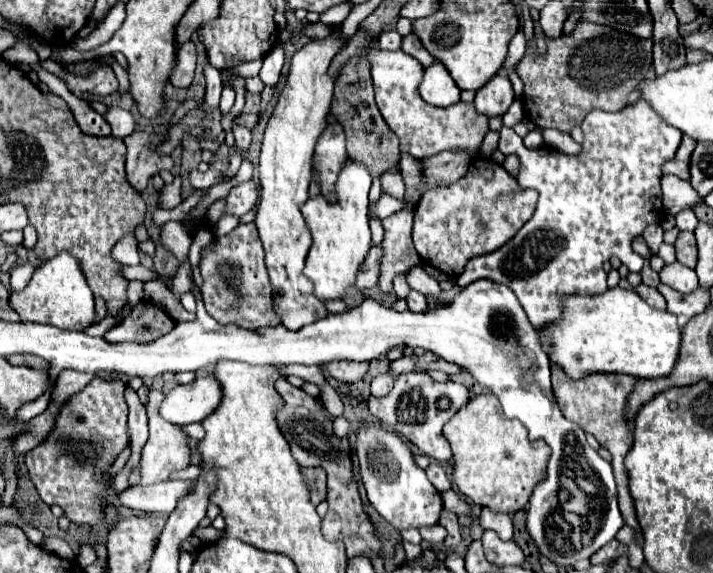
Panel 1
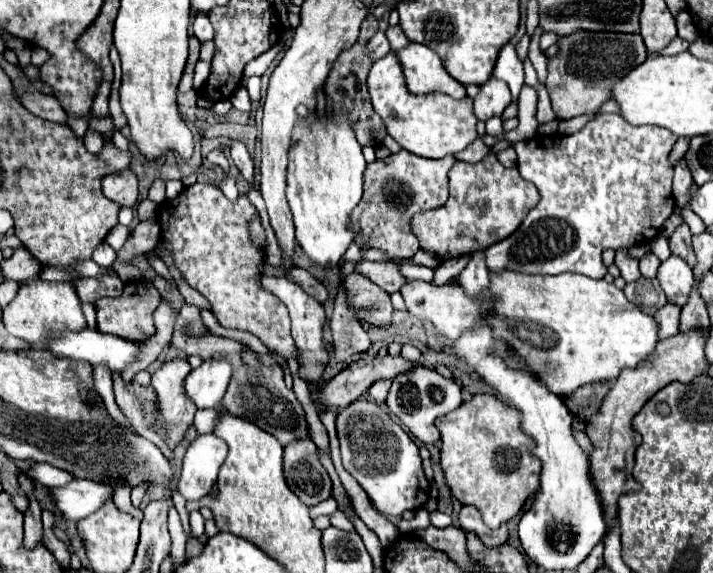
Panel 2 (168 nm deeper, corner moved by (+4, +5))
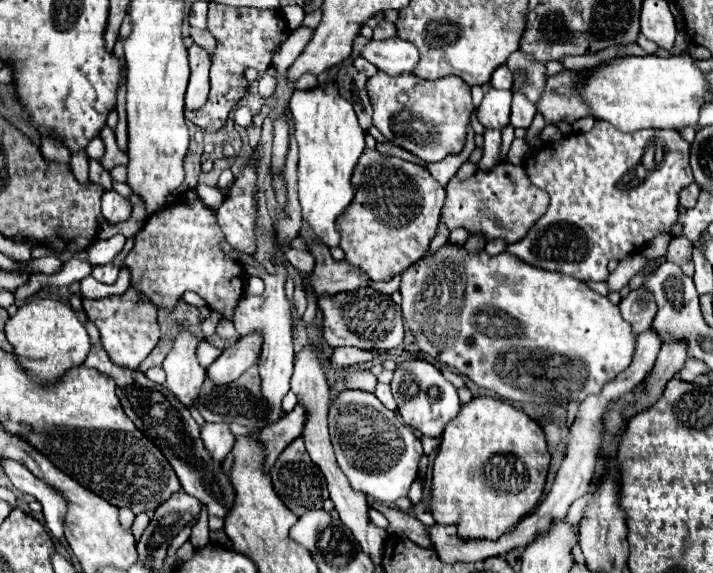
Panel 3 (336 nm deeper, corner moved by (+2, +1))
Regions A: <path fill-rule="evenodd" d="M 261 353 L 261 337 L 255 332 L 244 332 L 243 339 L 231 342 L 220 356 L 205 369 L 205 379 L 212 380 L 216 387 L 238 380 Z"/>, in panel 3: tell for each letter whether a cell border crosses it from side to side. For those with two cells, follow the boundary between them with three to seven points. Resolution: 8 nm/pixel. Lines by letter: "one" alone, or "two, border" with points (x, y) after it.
A: one

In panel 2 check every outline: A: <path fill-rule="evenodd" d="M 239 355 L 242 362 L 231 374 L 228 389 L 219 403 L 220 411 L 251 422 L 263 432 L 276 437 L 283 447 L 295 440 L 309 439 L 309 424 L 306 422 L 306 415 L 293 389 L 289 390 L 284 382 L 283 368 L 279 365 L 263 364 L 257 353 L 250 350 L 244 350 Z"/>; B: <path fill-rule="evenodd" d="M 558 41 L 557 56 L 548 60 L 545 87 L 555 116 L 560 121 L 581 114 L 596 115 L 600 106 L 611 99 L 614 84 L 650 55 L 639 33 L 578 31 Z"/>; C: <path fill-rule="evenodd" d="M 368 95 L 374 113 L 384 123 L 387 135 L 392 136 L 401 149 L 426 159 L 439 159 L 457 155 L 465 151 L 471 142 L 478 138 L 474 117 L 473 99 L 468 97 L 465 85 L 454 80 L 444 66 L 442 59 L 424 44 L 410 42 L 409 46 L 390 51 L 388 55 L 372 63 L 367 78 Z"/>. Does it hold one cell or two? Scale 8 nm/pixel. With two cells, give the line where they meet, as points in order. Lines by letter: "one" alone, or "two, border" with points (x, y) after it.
A: one
B: one
C: two, border (393, 51), (406, 87), (413, 93), (439, 90), (455, 99), (467, 97)

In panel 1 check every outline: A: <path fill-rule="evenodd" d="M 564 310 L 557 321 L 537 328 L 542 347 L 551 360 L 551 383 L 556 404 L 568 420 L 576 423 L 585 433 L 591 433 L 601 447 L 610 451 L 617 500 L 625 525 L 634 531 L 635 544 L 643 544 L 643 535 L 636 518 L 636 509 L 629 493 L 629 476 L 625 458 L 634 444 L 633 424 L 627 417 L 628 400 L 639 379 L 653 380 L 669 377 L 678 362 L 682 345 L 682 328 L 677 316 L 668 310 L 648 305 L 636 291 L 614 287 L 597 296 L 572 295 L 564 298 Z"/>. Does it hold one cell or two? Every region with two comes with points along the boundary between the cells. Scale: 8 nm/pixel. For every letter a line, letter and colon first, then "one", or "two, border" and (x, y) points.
A: two, border (551, 362), (556, 363), (568, 375), (573, 377), (594, 372), (619, 372), (639, 378)

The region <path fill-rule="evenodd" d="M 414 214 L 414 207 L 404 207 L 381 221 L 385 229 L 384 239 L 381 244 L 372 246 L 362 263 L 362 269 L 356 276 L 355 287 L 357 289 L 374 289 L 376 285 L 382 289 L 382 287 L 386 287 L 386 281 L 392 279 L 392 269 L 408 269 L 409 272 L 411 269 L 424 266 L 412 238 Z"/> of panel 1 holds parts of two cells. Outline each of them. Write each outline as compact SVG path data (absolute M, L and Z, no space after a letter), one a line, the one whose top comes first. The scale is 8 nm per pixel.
M404 207L381 221L385 234L381 243L383 259L379 274L380 289L392 279L392 269L408 269L409 272L424 266L412 238L414 214L414 207Z
M374 245L368 252L364 263L362 263L362 269L356 276L355 287L359 290L374 289L379 284L379 274L381 270L381 262L383 259L382 245Z

